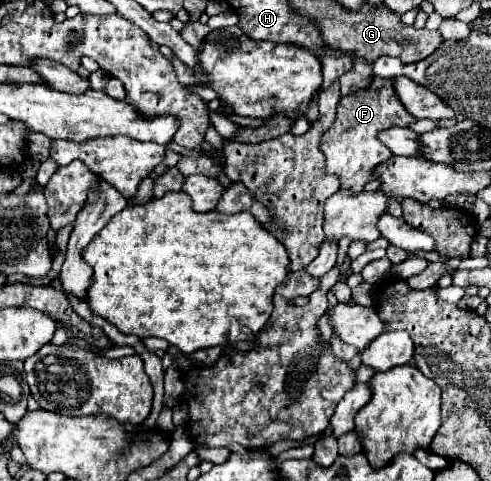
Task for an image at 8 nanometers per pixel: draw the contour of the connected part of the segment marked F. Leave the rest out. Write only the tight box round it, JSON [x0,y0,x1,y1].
[321,78,415,194]

